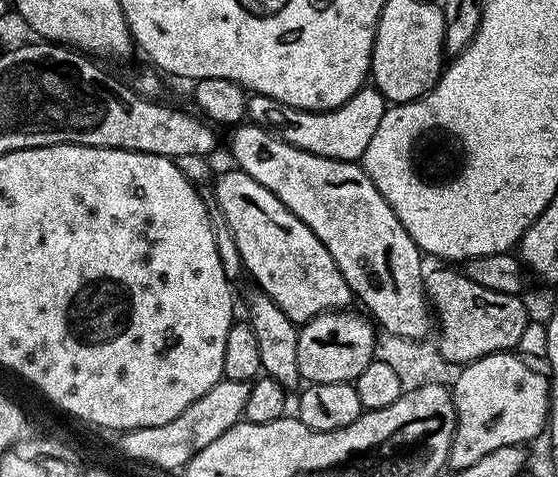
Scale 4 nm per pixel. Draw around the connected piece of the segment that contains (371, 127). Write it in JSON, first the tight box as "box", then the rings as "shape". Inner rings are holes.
{"box":[247,84,388,162],"shape":[[[364,84],[336,110],[302,110],[293,108],[281,100],[273,100],[273,96],[251,94],[247,100],[247,118],[254,125],[270,130],[285,144],[293,144],[293,148],[313,152],[313,156],[325,156],[329,160],[342,162],[359,162],[362,154],[370,148],[371,141],[378,134],[380,137],[388,105],[383,93],[371,84]]]}

